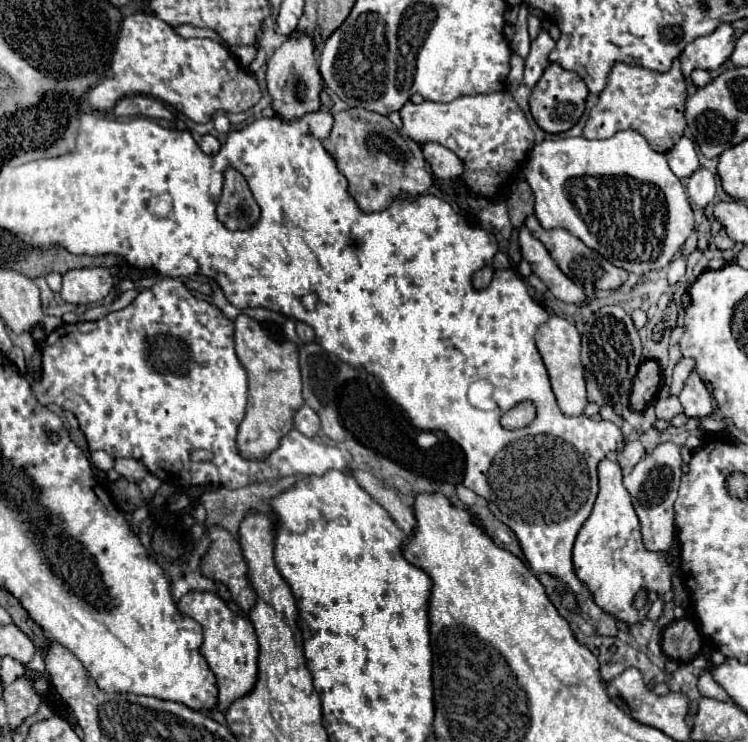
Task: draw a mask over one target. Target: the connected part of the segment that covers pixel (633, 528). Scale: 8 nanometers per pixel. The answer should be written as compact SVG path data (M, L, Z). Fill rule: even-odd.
M604 458L598 464L598 478L600 478L600 492L594 502L590 518L580 528L574 550L572 550L572 562L576 576L582 580L582 584L590 590L594 602L612 618L626 624L638 624L646 618L648 606L642 610L632 608L634 594L640 588L646 588L648 594L666 594L670 590L670 574L672 564L668 554L660 552L648 552L642 546L640 540L640 522L632 508L630 494L622 486L622 474L620 466Z

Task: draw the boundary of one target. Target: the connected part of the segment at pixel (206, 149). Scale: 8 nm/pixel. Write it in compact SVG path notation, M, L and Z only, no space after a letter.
M206 134L206 136L202 136L202 138L200 138L200 148L202 148L202 152L204 152L204 154L214 156L214 154L218 154L218 150L220 150L220 142L218 142L214 136Z

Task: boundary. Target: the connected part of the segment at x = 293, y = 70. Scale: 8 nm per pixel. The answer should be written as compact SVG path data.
M298 32L288 36L288 40L268 60L266 86L272 98L272 108L276 116L284 118L284 122L292 122L320 108L320 90L324 88L324 82L318 72L318 50L310 36L304 36Z

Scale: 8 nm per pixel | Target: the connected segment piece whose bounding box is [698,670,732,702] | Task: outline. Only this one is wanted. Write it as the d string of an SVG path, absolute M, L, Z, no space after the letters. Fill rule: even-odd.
M704 670L704 672L700 674L698 690L700 690L702 696L706 696L706 698L714 698L714 700L722 700L722 702L732 702L732 698L726 694L726 690L712 678L710 670Z

